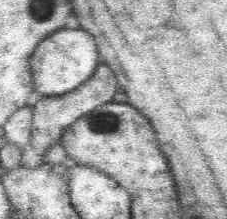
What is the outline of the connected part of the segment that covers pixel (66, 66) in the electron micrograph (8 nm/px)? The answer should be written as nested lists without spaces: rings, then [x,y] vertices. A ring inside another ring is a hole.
[[[67,27],[45,37],[35,47],[29,62],[31,62],[30,72],[33,76],[35,91],[41,93],[42,96],[49,97],[65,95],[69,91],[76,90],[81,83],[85,83],[97,69],[99,64],[99,61],[97,61],[97,45],[87,31]]]

